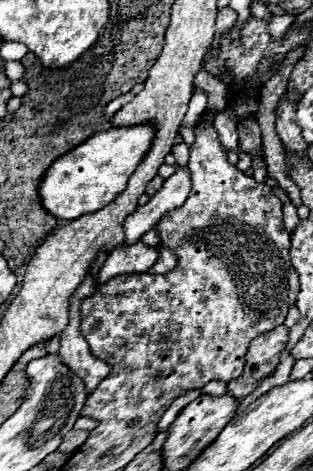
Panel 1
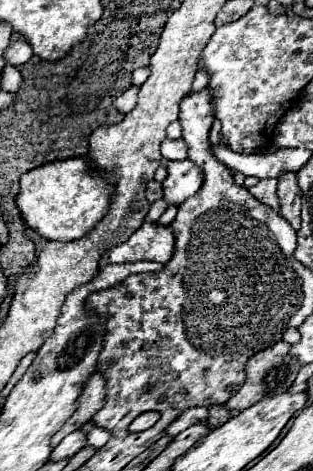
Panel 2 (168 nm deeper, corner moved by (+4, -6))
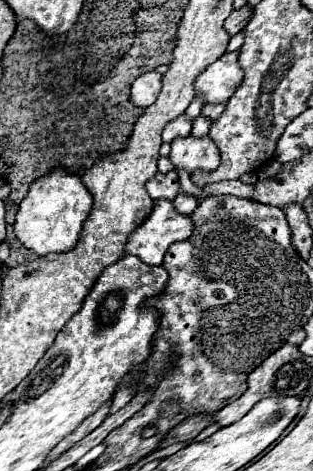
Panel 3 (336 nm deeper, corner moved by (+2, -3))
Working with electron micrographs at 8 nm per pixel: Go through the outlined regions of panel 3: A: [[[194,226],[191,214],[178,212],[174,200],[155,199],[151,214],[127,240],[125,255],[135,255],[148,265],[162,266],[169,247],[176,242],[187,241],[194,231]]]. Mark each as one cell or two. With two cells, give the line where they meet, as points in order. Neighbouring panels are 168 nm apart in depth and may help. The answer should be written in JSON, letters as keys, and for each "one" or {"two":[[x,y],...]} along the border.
{"A":"one"}

